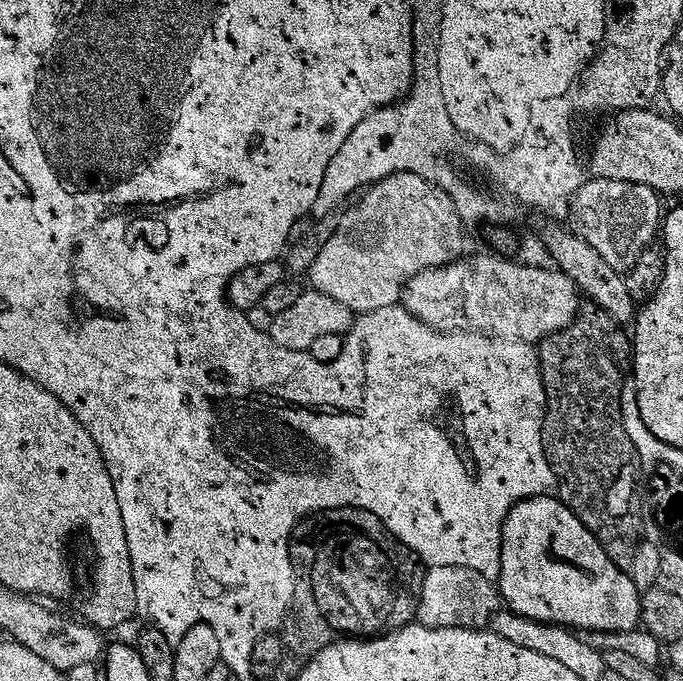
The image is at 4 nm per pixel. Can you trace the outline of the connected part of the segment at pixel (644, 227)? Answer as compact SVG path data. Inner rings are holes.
M599 178L589 179L580 187L580 192L574 201L574 212L584 220L584 228L588 228L588 240L592 240L592 245L596 244L594 250L598 250L601 261L613 268L613 273L631 273L640 263L645 255L650 251L645 248L647 244L651 249L648 240L652 240L652 232L656 232L657 224L662 222L662 212L660 215L661 193L655 192L650 186L638 186L630 182L614 182L613 180L602 180Z

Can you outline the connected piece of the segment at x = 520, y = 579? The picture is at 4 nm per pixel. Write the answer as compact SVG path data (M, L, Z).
M534 496L515 504L504 524L503 573L498 581L503 603L513 612L543 624L557 624L580 634L588 632L632 632L641 627L640 602L642 593L617 561L608 557L607 550L596 536L564 503L563 499Z

